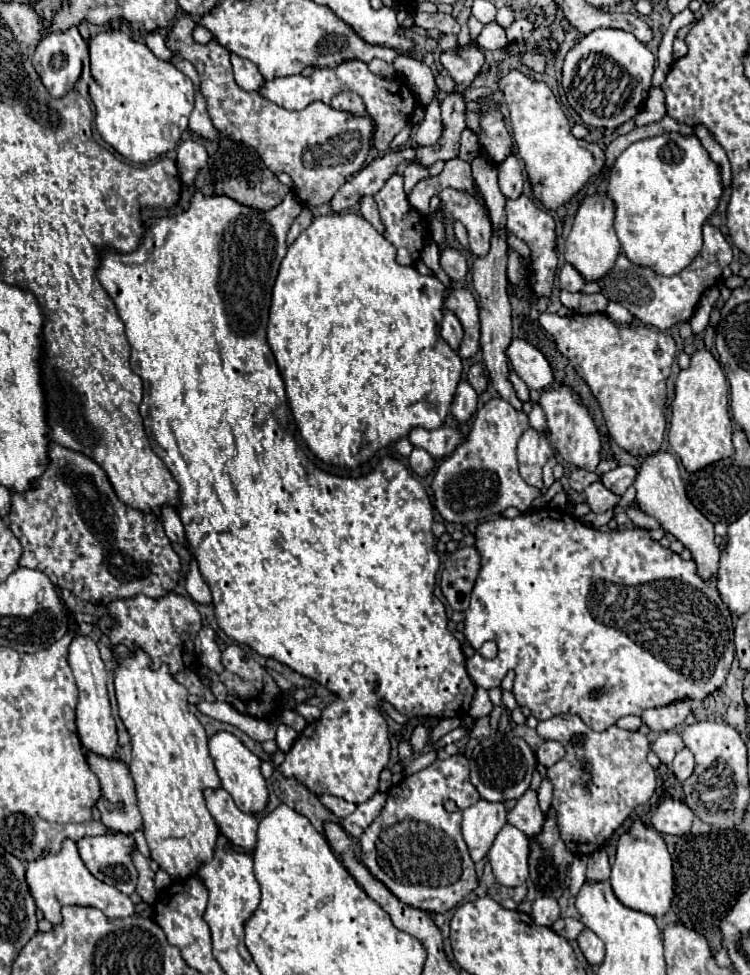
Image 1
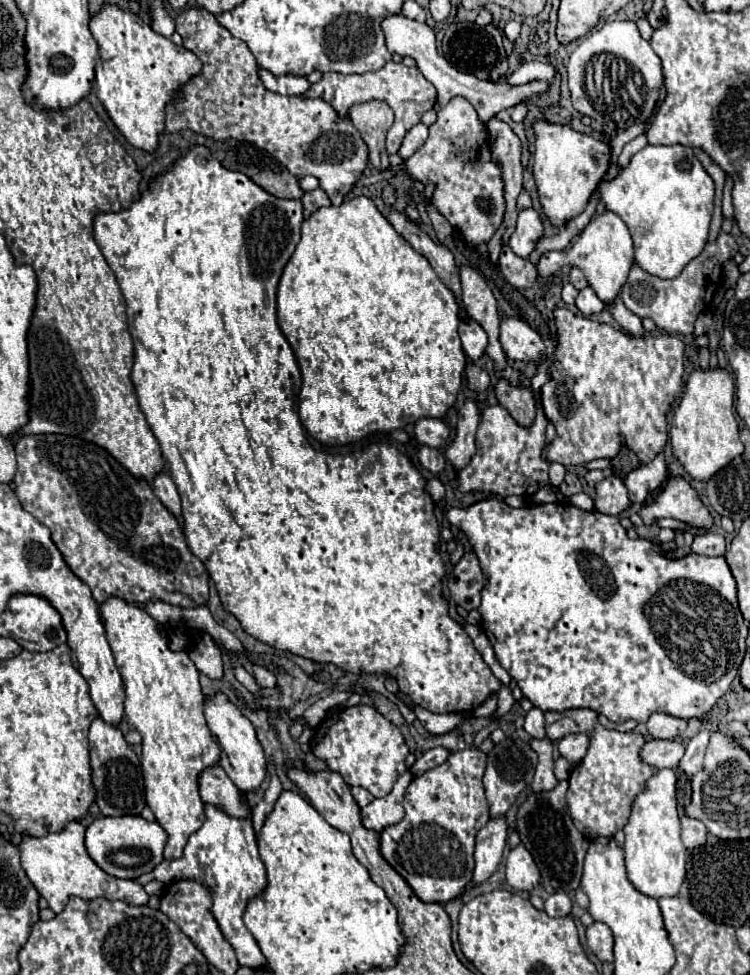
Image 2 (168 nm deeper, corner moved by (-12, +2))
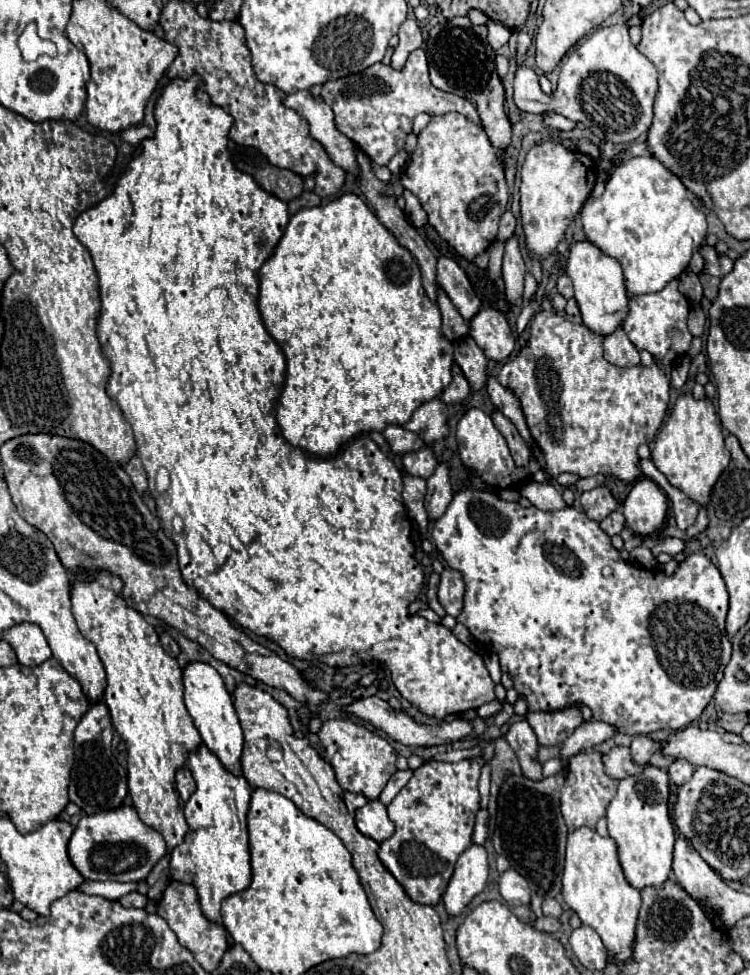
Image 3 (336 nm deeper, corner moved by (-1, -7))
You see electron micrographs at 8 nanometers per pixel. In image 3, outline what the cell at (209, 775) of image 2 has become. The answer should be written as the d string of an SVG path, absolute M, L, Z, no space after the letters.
M181 768L175 776L175 788L179 792L179 796L187 802L191 798L191 794L195 792L195 780L191 776L191 772L187 768Z

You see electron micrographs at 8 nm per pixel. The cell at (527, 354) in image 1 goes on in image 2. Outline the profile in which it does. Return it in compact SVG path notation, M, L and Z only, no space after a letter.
M504 317L500 321L498 339L506 357L512 361L538 363L538 359L544 357L544 343L540 335L520 317Z

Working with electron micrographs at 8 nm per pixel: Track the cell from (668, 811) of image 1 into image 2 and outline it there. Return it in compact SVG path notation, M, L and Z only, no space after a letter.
M682 817L682 843L688 851L706 845L706 827L702 821L692 817Z

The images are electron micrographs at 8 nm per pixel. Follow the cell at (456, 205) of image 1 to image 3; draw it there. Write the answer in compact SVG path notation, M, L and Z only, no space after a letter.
M459 112L431 116L431 122L419 132L419 144L399 182L421 200L429 224L465 260L473 260L495 242L509 190L503 172L503 152L489 144L479 124Z

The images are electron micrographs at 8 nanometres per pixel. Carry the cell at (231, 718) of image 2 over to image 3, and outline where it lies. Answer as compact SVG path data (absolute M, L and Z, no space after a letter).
M197 662L197 664L189 664L183 670L183 684L185 684L185 706L193 718L197 732L201 734L203 744L219 758L225 770L229 770L233 776L243 776L243 770L241 770L243 730L235 714L233 700L223 684L223 678L209 664Z

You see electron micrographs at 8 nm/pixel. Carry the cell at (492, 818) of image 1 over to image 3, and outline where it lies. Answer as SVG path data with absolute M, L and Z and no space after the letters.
M473 844L467 848L455 866L455 874L449 880L449 886L443 894L443 904L449 914L461 914L465 906L477 896L487 882L489 862L485 846Z

